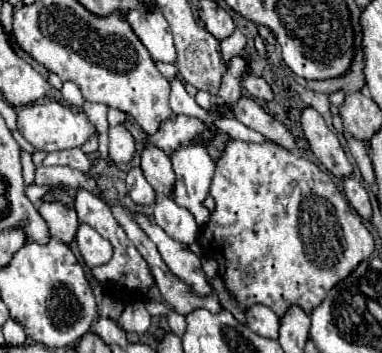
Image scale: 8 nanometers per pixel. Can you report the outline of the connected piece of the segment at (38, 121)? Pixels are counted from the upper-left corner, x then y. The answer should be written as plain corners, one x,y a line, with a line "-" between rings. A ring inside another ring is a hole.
48,99
48,101
38,101
38,103
24,105
18,109
18,131
38,151
52,153
52,151
60,151
60,149
82,147
96,129
92,127
92,123
88,121
84,111
74,111
66,105
62,105
60,101

